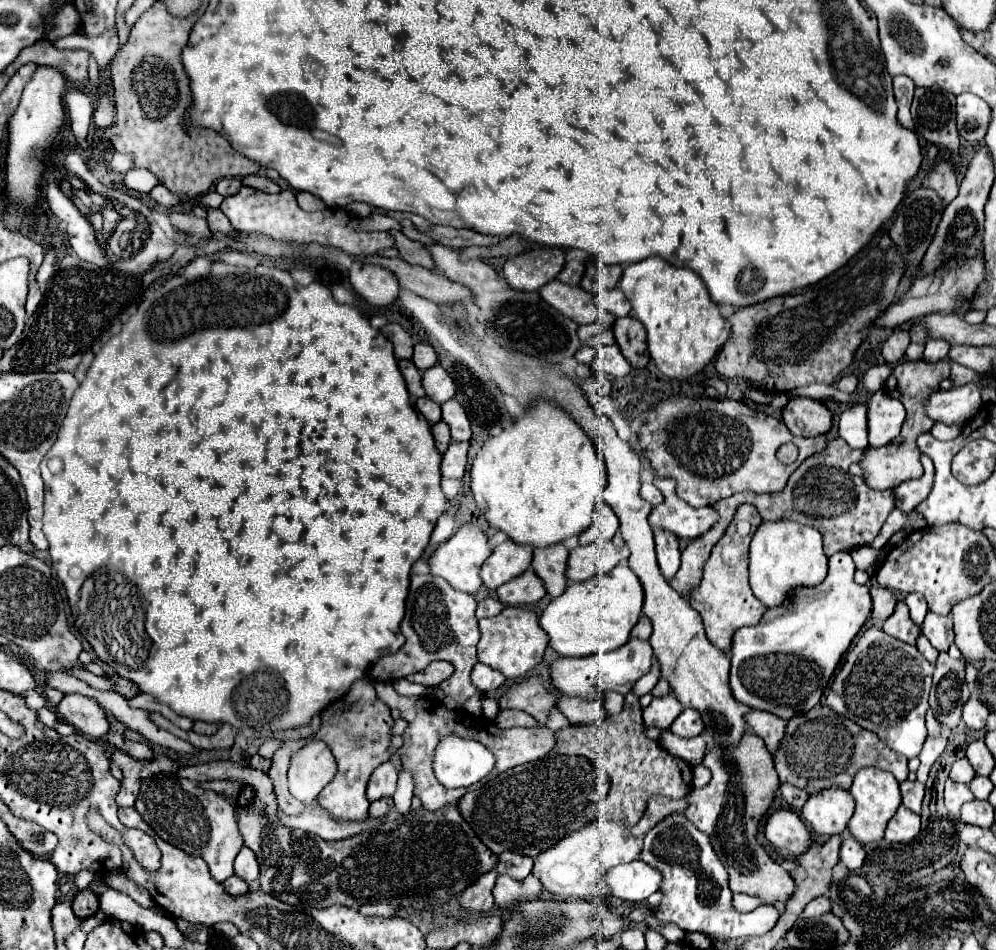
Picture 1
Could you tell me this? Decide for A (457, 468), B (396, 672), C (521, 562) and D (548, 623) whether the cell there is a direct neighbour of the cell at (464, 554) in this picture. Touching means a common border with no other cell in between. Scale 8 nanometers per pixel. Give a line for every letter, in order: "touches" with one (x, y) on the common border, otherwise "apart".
A: apart
B: touches (451, 585)
C: touches (482, 566)
D: apart

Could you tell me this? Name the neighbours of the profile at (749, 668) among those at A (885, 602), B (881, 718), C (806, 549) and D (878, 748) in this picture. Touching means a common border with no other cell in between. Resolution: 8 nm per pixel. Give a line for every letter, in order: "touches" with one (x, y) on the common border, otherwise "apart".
A: touches (871, 602)
B: touches (837, 669)
C: touches (804, 587)
D: touches (803, 712)

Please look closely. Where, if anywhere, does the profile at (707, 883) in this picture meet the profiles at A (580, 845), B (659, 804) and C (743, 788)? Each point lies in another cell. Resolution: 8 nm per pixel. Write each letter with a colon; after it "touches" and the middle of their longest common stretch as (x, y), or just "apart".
A: touches (641, 846)
B: touches (661, 821)
C: touches (712, 847)

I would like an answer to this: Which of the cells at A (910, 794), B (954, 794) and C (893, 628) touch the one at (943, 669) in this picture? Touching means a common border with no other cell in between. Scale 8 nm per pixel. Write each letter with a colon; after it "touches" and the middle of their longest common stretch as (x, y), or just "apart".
A: apart
B: apart
C: apart

